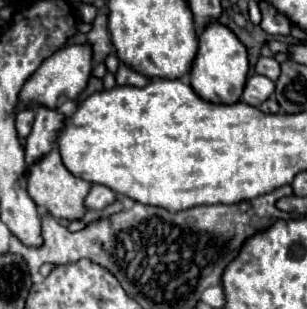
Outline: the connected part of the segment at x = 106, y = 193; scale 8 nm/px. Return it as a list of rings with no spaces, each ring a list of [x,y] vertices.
[[[92,184],[92,190],[88,192],[84,204],[86,208],[92,208],[92,210],[102,210],[104,206],[112,204],[116,200],[116,194],[108,188],[108,186],[102,186],[102,184]]]

